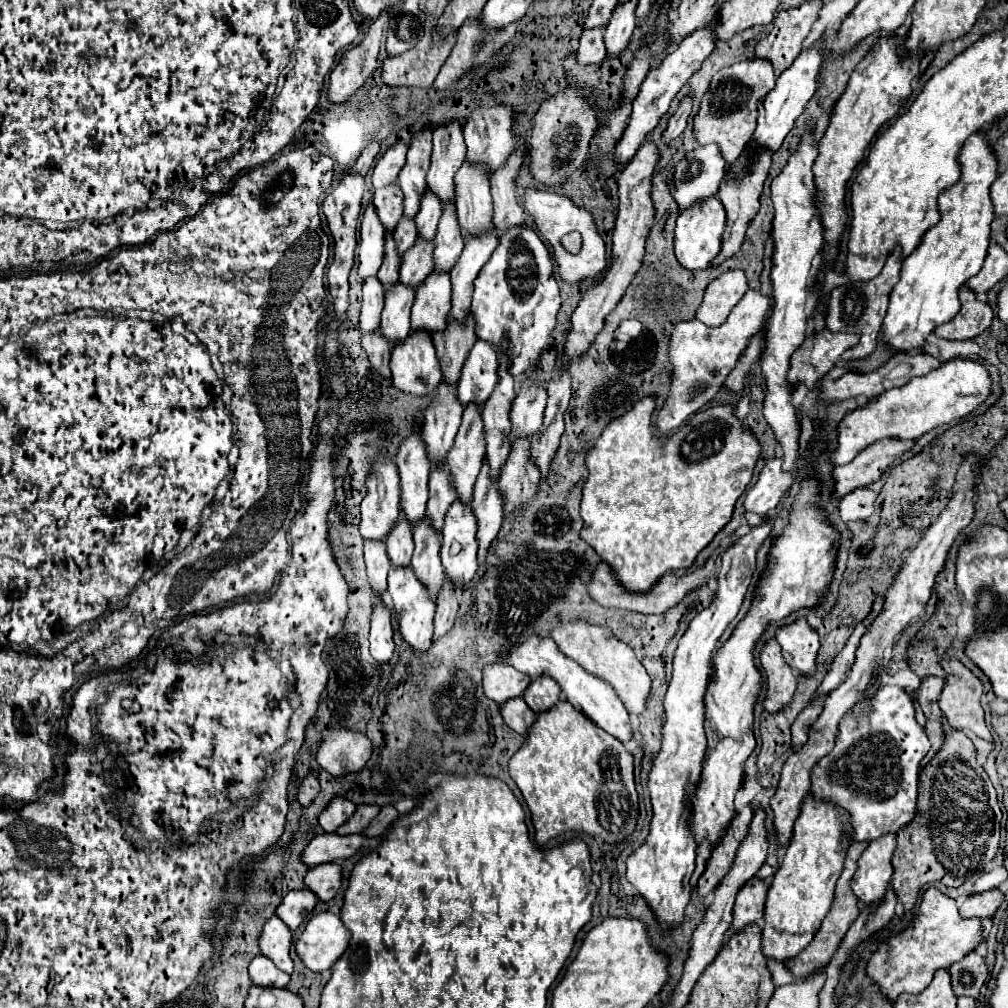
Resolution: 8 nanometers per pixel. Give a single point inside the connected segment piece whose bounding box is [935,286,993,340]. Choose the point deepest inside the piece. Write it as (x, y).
(975, 317)

